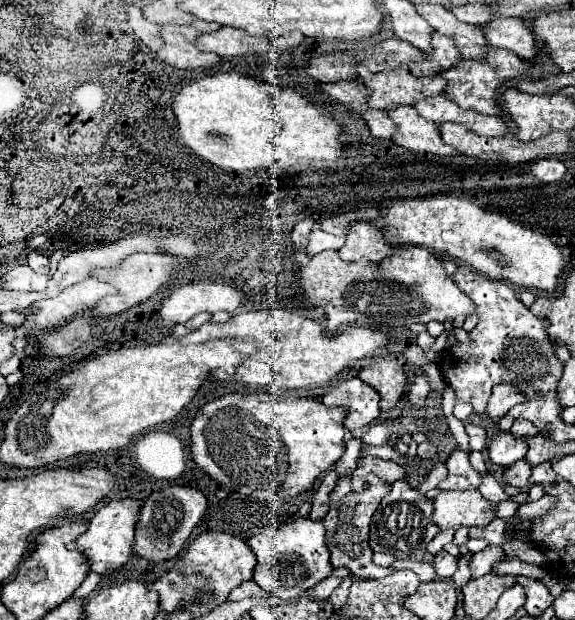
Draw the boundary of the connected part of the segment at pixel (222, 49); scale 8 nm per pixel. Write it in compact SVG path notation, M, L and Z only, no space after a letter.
M221 28L211 34L203 34L197 38L197 48L215 52L219 56L247 56L247 54L263 54L275 50L271 40L265 36L249 36L239 28Z

